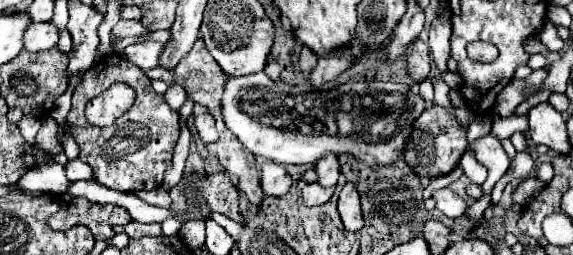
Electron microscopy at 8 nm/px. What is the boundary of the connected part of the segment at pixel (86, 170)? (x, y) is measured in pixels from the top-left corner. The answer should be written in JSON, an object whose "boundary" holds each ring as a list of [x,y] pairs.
{"boundary":[[[79,159],[75,161],[69,161],[65,165],[65,171],[67,171],[67,179],[69,181],[77,181],[77,179],[85,179],[85,181],[93,181],[93,173],[91,173],[91,167]]]}

